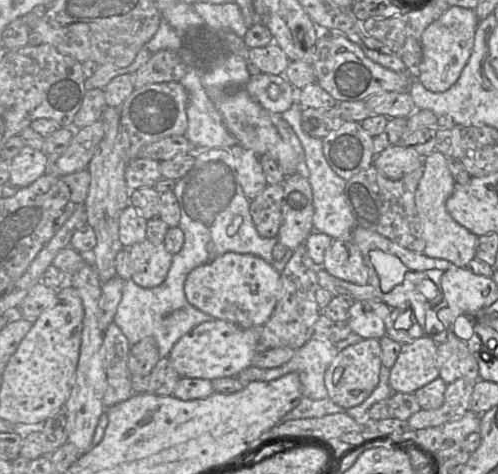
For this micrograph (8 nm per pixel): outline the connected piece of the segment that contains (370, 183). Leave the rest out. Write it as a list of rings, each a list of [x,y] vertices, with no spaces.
[[[375,166],[346,181],[345,192],[358,224],[417,253],[423,253],[425,240],[415,204],[415,192],[423,175],[423,166],[398,180],[382,175]]]

